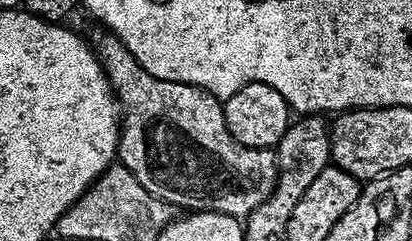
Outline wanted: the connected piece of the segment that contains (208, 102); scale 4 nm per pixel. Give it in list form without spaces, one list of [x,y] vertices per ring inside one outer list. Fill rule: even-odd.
[[[96,29],[90,35],[90,42],[102,69],[106,73],[108,83],[116,92],[116,102],[120,105],[120,140],[116,146],[118,162],[154,197],[172,204],[177,209],[193,211],[217,211],[227,215],[246,217],[276,187],[276,153],[266,147],[242,145],[242,141],[234,141],[230,137],[230,129],[226,129],[224,105],[215,99],[204,87],[186,85],[178,81],[162,81],[162,77],[154,77],[138,65],[138,61],[122,45],[118,36],[107,29]]]

